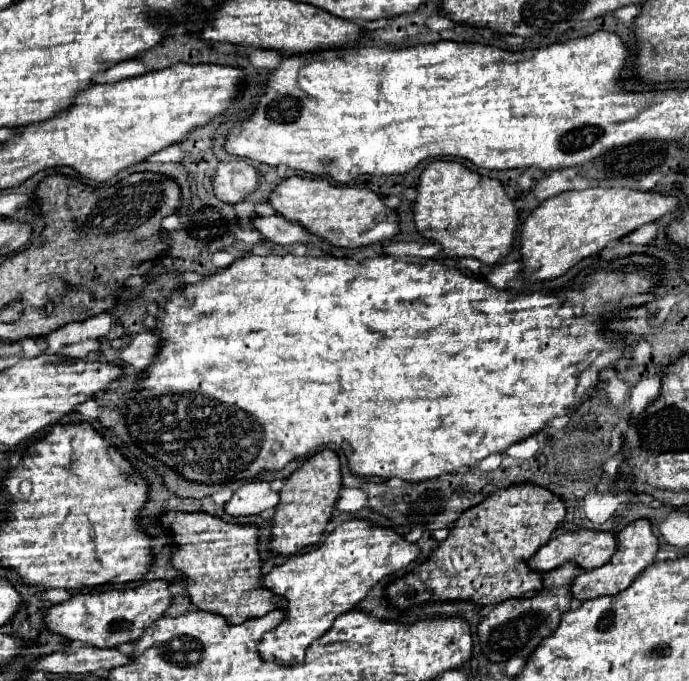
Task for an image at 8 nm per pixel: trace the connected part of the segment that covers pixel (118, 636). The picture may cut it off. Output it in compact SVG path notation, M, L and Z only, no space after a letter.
M145 582L137 588L115 588L93 594L73 594L69 600L51 606L45 612L43 624L49 632L67 640L79 640L97 648L115 648L117 644L141 638L145 626L163 616L171 604L169 582Z

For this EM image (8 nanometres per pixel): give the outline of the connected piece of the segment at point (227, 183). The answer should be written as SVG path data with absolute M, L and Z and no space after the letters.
M245 160L219 162L213 176L213 192L221 202L237 204L257 188L257 170Z

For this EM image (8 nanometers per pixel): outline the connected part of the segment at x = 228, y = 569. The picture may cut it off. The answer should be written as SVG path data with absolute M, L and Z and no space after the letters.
M165 512L159 518L163 528L169 528L173 550L171 550L171 566L185 578L187 596L193 606L199 610L207 610L211 614L221 614L229 624L243 624L249 618L261 618L271 610L281 610L285 606L285 598L273 594L267 588L261 588L261 560L257 552L257 528L223 522L205 512Z

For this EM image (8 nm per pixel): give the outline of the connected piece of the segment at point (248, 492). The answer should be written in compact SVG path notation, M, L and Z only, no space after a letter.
M251 480L235 490L229 504L225 504L225 512L229 516L253 516L261 514L267 508L275 508L279 502L279 494L271 490L269 482Z

